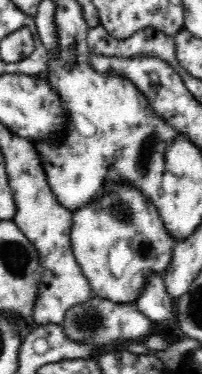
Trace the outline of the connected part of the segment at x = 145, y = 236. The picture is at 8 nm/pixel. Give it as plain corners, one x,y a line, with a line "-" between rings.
110,185
108,193
94,204
72,212
72,249
84,277
97,297
112,303
134,305
144,293
150,275
162,275
179,241
168,232
156,207
127,185

